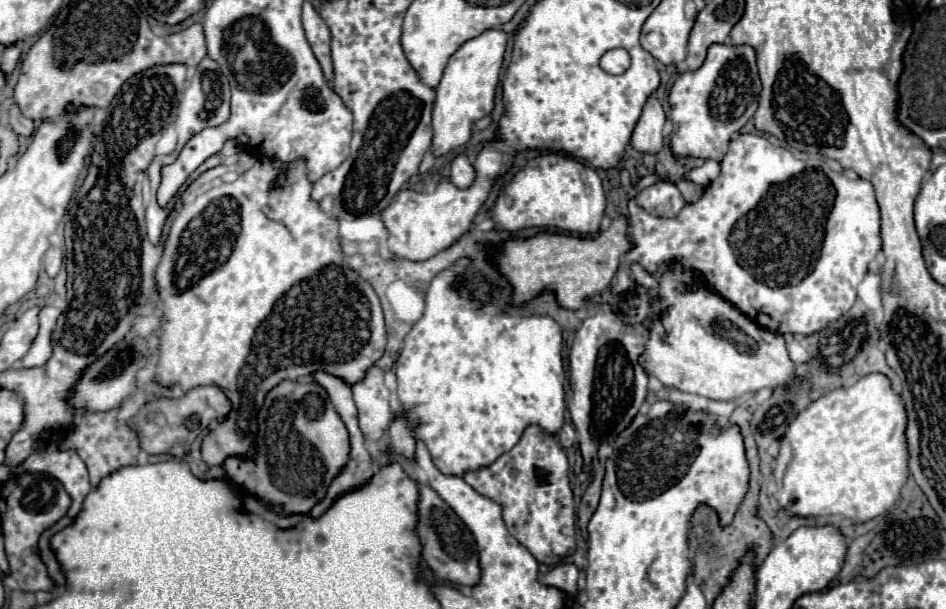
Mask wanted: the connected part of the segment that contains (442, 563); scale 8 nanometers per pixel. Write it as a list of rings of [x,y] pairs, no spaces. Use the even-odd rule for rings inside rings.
[[[421,485],[421,501],[419,501],[419,537],[423,543],[423,559],[431,567],[431,571],[449,583],[457,585],[477,585],[481,577],[479,567],[479,551],[471,531],[465,523],[451,513],[451,507],[427,485]],[[437,539],[437,543],[435,543]]]

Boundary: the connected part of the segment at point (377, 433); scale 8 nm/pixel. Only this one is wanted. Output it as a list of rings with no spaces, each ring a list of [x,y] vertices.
[[[371,367],[365,379],[353,385],[353,399],[359,411],[359,427],[363,435],[379,441],[391,421],[389,391],[379,367]]]

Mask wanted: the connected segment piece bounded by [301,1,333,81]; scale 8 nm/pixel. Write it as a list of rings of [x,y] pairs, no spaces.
[[[309,1],[303,3],[303,29],[307,35],[307,41],[323,69],[323,75],[327,81],[333,81],[333,63],[331,63],[331,33],[325,25],[325,21],[317,15],[317,11],[313,9],[313,5]]]

